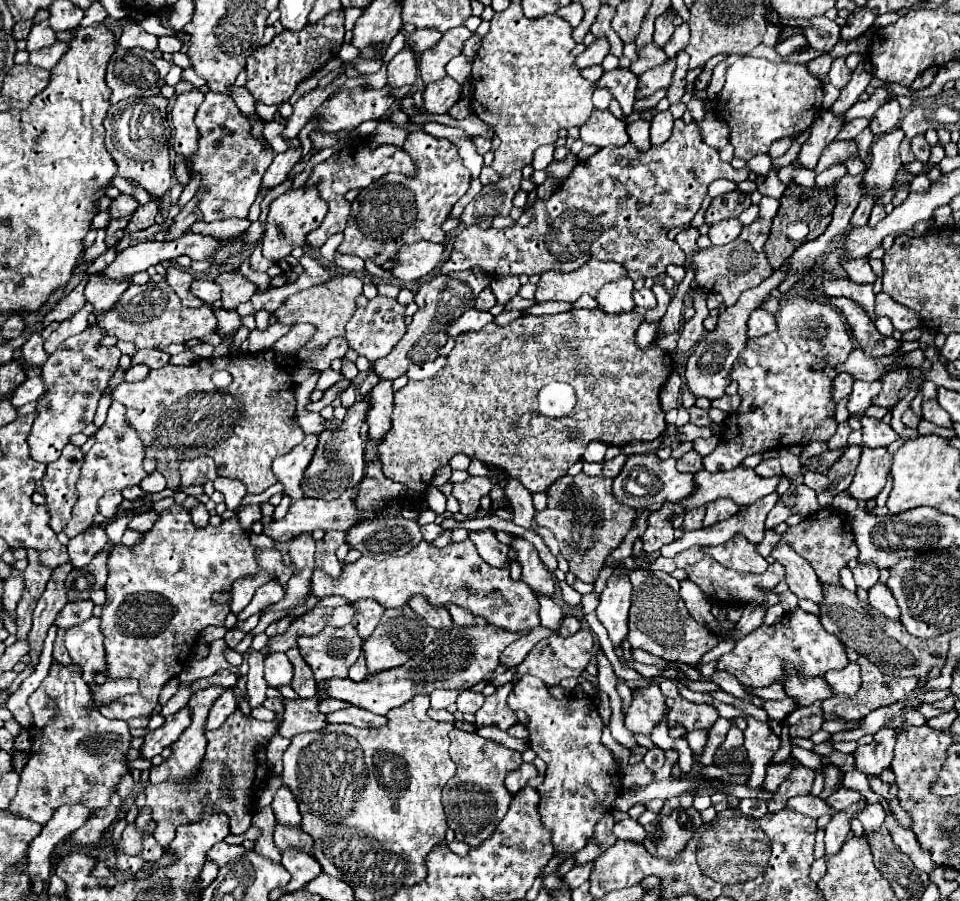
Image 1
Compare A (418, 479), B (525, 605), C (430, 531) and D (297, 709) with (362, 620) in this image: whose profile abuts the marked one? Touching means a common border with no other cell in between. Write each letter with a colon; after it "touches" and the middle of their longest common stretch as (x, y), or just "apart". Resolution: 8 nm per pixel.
A: apart
B: touches (372, 599)
C: apart
D: apart

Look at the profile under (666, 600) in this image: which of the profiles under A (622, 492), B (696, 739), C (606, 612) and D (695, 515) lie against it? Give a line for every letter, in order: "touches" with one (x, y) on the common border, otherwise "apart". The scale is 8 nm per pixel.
A: apart
B: apart
C: touches (630, 605)
D: apart

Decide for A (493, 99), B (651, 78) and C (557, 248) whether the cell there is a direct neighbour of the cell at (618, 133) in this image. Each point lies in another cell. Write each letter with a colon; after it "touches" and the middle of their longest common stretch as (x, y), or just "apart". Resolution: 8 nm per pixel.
A: touches (587, 119)
B: apart
C: touches (614, 147)

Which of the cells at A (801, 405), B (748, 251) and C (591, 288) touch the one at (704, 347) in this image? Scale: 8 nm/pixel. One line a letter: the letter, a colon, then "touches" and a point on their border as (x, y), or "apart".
A: touches (736, 358)
B: touches (750, 288)
C: apart

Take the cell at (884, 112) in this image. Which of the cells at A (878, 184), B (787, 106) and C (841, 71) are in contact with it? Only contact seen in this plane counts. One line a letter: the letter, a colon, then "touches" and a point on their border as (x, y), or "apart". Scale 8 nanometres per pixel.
A: touches (885, 132)
B: apart
C: apart

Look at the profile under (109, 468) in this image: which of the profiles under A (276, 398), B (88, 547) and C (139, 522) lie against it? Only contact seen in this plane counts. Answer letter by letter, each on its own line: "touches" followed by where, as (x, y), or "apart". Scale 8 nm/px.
A: touches (131, 426)
B: touches (83, 531)
C: apart

